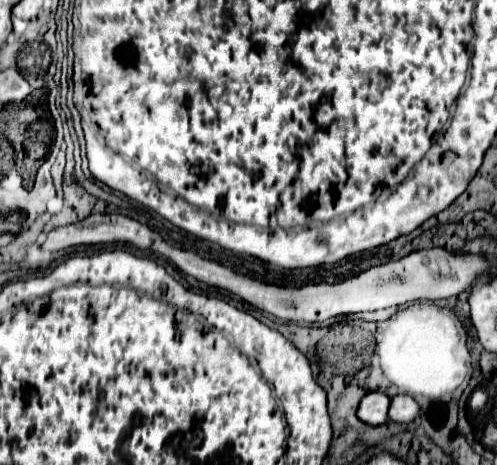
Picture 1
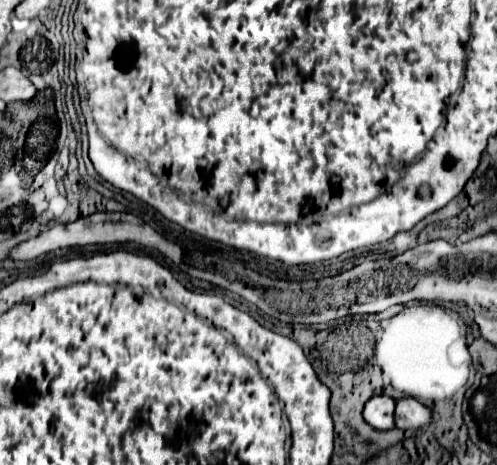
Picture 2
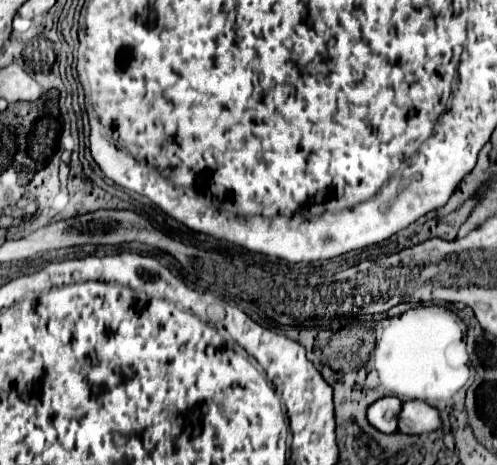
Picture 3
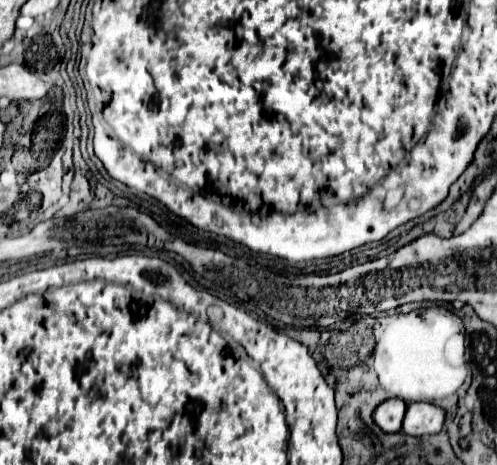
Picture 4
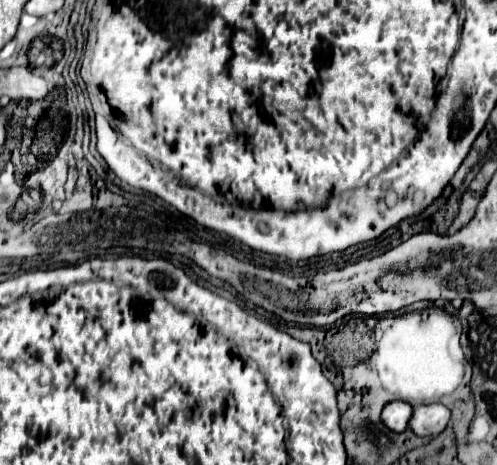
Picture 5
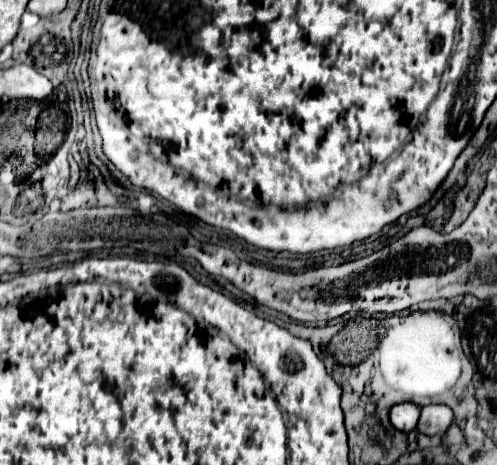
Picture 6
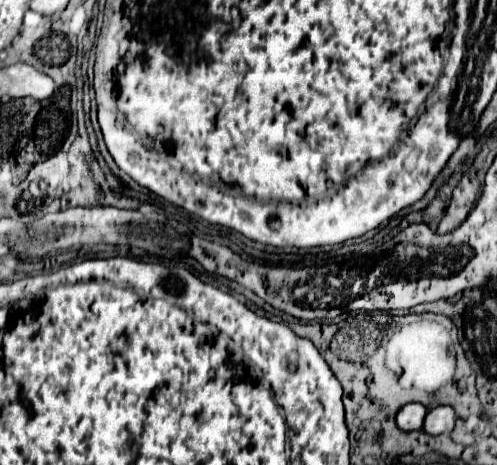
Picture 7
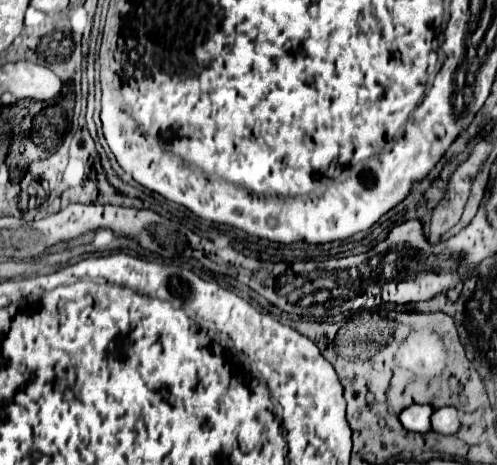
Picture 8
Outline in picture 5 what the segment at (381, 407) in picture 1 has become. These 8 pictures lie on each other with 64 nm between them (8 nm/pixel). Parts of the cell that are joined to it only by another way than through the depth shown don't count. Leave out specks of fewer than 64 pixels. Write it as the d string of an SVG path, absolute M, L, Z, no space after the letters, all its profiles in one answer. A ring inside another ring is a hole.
M388 402L382 410L382 422L392 432L404 432L408 428L408 416L412 416L412 406L406 402Z

